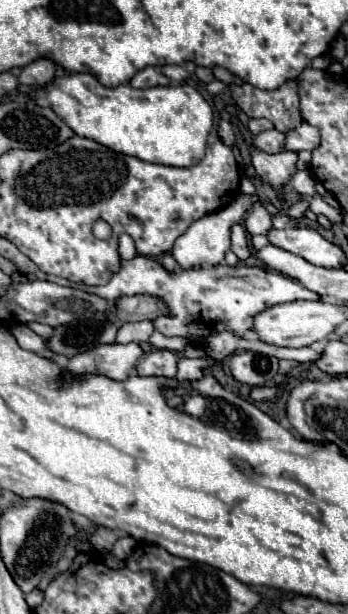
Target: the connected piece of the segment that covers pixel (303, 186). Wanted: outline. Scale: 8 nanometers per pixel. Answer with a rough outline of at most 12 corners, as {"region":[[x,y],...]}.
{"region":[[297,171],[291,185],[301,195],[315,195],[311,171]]}

